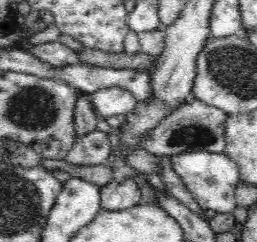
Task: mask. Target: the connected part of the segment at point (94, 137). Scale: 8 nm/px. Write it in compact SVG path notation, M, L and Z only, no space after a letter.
M92 131L76 139L72 151L64 157L68 165L104 165L110 155L110 141L106 141L106 133Z

